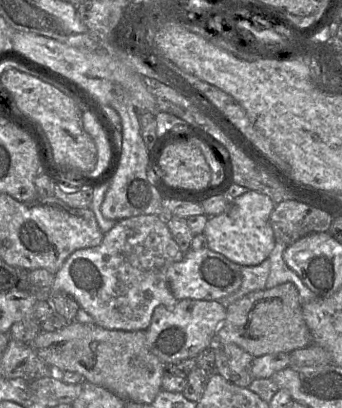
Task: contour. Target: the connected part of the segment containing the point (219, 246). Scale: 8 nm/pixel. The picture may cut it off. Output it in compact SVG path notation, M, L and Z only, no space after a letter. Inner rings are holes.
M253 190L228 199L223 213L209 217L203 232L207 238L207 247L240 266L259 265L275 247L276 239L270 224L270 215L274 208L275 203L269 196Z

